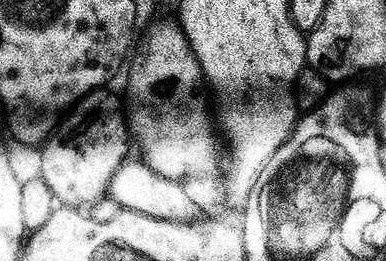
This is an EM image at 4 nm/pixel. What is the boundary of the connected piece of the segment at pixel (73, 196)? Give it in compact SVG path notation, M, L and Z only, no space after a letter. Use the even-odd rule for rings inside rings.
M101 89L86 95L68 116L70 119L65 124L62 122L44 144L39 177L47 181L47 189L51 189L61 207L89 209L92 203L104 200L115 173L130 158L131 127L127 115L125 119L120 101L107 92Z

